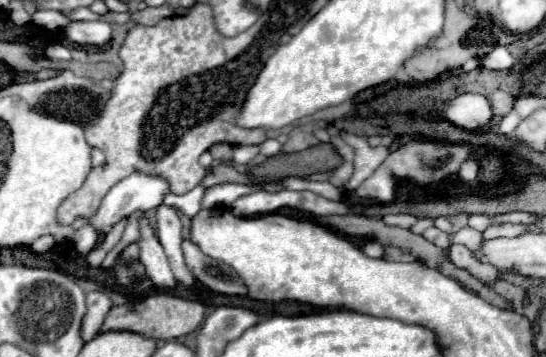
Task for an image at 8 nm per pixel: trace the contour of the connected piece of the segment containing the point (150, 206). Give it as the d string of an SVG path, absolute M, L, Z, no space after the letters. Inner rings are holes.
M135 172L109 190L89 224L99 234L107 234L123 216L131 216L137 210L155 210L167 192L167 180Z

